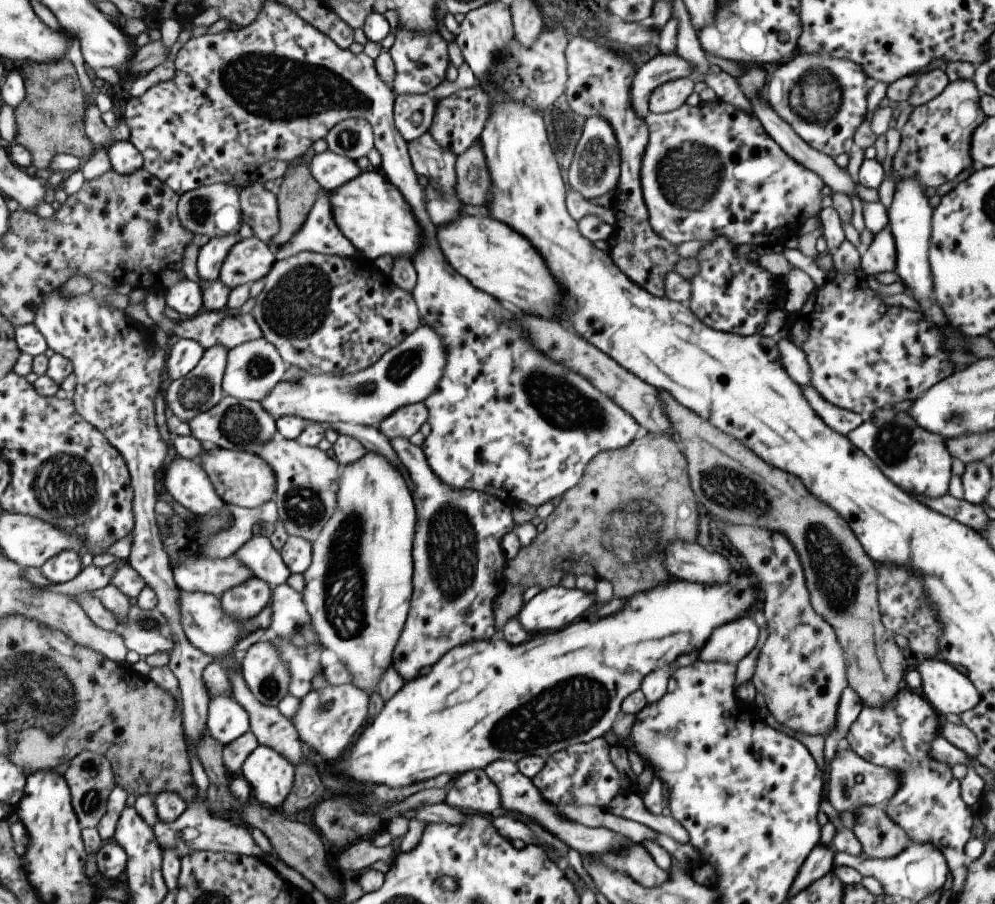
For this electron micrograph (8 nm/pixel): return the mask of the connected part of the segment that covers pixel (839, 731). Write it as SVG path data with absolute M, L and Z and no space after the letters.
M846 686L837 700L837 712L835 712L835 724L831 734L827 734L824 740L823 756L826 764L835 756L840 742L843 742L850 724L857 718L863 704L855 694L855 691Z

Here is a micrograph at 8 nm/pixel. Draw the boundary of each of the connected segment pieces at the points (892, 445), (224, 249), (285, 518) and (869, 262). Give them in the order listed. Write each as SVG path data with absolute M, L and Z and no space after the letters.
M891 407L876 409L870 415L864 416L863 422L848 432L846 437L855 448L863 450L863 454L869 456L877 464L877 468L903 492L927 498L939 498L947 493L952 475L952 457L945 448L945 439L917 426L907 412Z
M227 234L210 238L206 244L198 247L196 270L199 284L209 284L218 279L220 266L235 242L237 242L235 234Z
M287 414L287 416L279 416L277 420L274 420L274 424L277 432L284 439L271 439L265 442L261 446L259 455L275 476L273 502L277 516L287 536L301 537L312 543L325 526L325 522L335 512L337 478L339 478L341 466L318 447L309 448L295 442L295 438L301 434L301 431L311 424L309 420Z
M888 228L872 235L871 244L860 256L860 269L865 273L893 272L895 270L896 250Z

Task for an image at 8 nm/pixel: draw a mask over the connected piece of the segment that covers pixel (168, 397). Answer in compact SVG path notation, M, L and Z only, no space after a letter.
M215 344L203 351L199 362L183 378L164 383L162 389L168 414L175 415L183 422L190 421L196 414L209 410L223 396L221 380L226 366L227 348Z

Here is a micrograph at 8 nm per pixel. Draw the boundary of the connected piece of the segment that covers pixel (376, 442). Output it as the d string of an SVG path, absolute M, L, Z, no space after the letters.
M333 422L331 426L333 427L333 430L337 432L338 436L343 435L355 438L367 452L373 452L373 454L383 456L393 468L397 468L397 472L403 476L403 480L405 480L405 484L407 484L407 488L409 488L409 494L412 497L414 496L413 482L411 482L407 470L405 470L405 468L401 466L401 462L397 460L393 448L391 448L391 445L389 444L389 439L386 436L383 436L376 427L345 422Z

